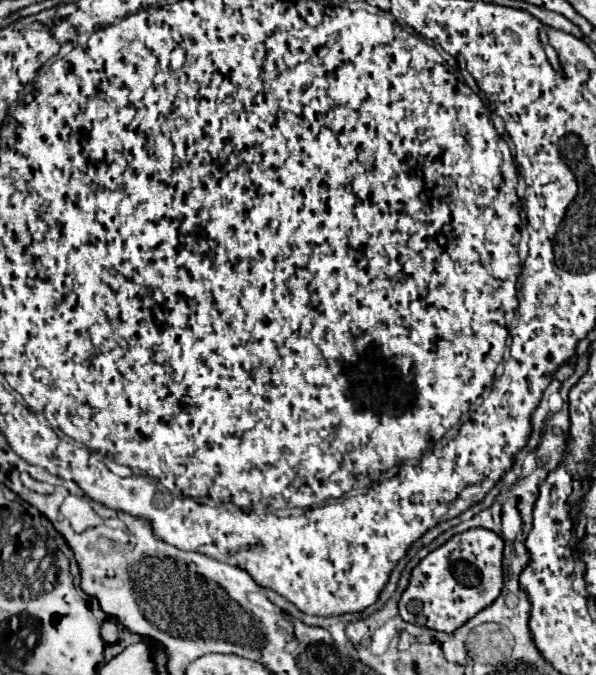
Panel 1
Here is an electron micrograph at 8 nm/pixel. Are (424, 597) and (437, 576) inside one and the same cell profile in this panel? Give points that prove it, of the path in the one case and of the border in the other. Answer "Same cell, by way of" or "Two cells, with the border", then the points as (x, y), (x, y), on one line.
Same cell, by way of (432, 587)

